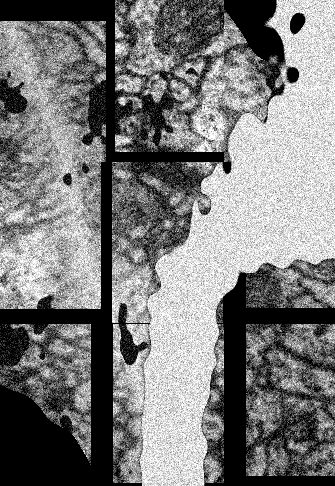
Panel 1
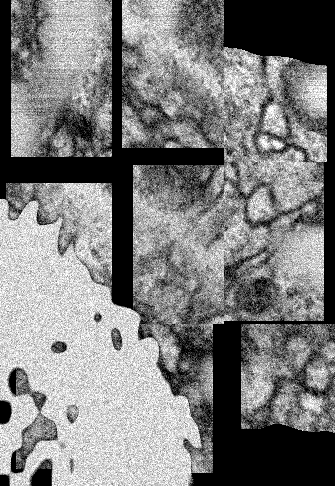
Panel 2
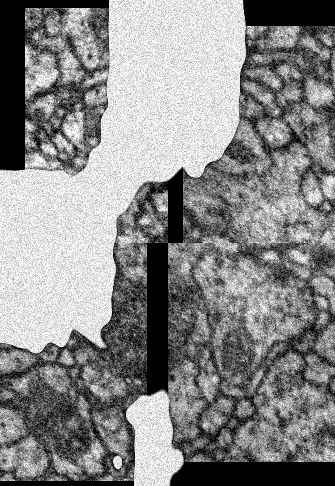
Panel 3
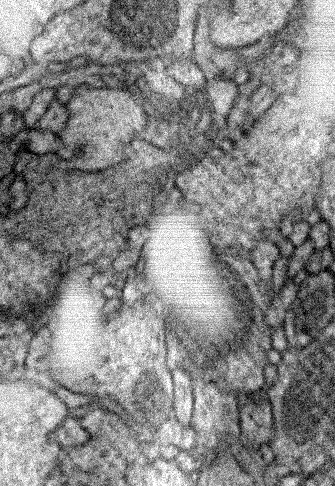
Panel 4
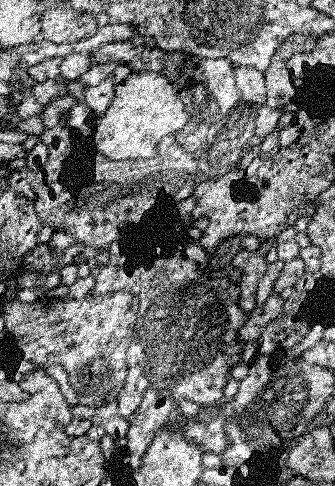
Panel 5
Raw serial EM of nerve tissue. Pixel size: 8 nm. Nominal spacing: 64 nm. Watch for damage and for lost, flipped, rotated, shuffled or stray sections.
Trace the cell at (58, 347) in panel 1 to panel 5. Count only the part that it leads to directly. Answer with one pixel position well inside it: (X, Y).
(312, 256)

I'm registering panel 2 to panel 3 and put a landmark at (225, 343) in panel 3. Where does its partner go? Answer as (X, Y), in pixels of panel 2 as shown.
(257, 308)

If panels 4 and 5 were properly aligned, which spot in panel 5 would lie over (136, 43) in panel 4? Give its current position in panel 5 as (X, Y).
(204, 38)

